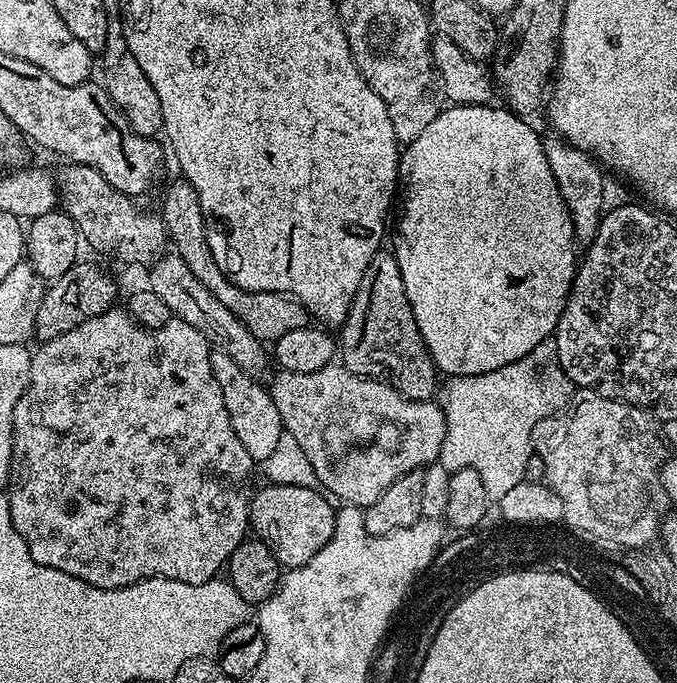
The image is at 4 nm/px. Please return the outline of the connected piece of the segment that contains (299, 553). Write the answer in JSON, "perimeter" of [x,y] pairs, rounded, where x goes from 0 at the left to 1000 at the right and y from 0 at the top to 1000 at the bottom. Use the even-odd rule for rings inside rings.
{"perimeter":[[[397,707],[391,713],[384,716],[380,723],[377,719],[369,732],[366,758],[371,777],[377,780],[386,796],[402,805],[405,817],[412,823],[415,833],[424,835],[452,829],[452,823],[458,823],[458,817],[464,817],[464,811],[470,811],[470,805],[476,805],[476,799],[482,799],[482,794],[487,794],[496,769],[498,745],[490,744],[480,722],[467,714],[405,707]]]}

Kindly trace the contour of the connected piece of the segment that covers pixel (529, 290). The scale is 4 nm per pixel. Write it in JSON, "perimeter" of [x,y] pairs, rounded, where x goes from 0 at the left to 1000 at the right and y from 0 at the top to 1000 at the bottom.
{"perimeter":[[[675,152],[657,157],[641,173],[641,179],[635,179],[635,184],[629,184],[629,190],[617,196],[617,202],[600,212],[591,230],[588,258],[594,265],[597,306],[591,310],[591,329],[585,334],[582,373],[588,384],[588,395],[594,395],[594,413],[600,413],[600,436],[606,436],[617,483],[645,540],[651,546],[659,545],[656,548],[663,552],[712,549],[721,543],[733,543],[750,531],[771,526],[802,498],[814,493],[845,428],[845,414],[854,391],[854,353],[845,335],[845,321],[824,278],[824,266],[818,266],[799,195],[792,195],[778,174],[762,170],[749,157],[733,157],[718,152]]]}

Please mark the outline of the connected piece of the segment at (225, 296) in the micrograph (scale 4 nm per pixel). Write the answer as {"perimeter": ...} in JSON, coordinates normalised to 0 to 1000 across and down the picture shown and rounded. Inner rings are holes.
{"perimeter":[[[270,261],[260,265],[242,281],[242,300],[233,305],[233,315],[242,324],[242,334],[248,338],[248,348],[258,373],[281,389],[287,407],[310,425],[331,447],[344,449],[352,439],[352,448],[343,451],[346,466],[375,489],[386,501],[405,501],[417,495],[417,489],[428,489],[428,483],[446,483],[456,479],[458,464],[455,455],[428,433],[418,433],[409,428],[368,428],[356,429],[346,413],[328,401],[322,384],[316,384],[316,372],[310,372],[310,354],[304,348],[304,325],[298,313],[298,296],[292,296],[292,278],[281,272],[281,266]],[[260,362],[260,363],[258,363]],[[357,430],[357,432],[356,432]]]}

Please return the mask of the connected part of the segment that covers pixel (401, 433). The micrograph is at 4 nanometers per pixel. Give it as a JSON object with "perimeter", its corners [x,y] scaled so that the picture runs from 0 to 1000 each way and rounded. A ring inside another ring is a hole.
{"perimeter":[[[489,533],[484,534],[483,539],[479,539],[477,543],[473,545],[473,556],[467,553],[467,556],[452,556],[452,553],[437,553],[437,556],[422,556],[419,562],[419,575],[417,575],[415,580],[411,583],[411,606],[417,612],[417,618],[419,619],[419,631],[424,634],[424,637],[433,644],[436,644],[440,650],[440,653],[445,654],[445,662],[452,668],[452,671],[456,672],[458,681],[462,682],[464,694],[468,695],[468,706],[474,716],[477,716],[479,720],[489,720],[492,723],[499,723],[499,728],[507,732],[507,736],[510,739],[518,741],[521,744],[530,744],[535,745],[538,742],[547,742],[549,736],[552,736],[566,722],[572,717],[576,710],[583,707],[585,703],[589,703],[592,697],[598,697],[603,693],[613,693],[616,687],[620,684],[619,679],[626,679],[625,682],[637,681],[638,678],[643,678],[648,672],[648,666],[651,662],[651,653],[654,653],[654,644],[657,638],[657,609],[654,606],[654,600],[651,599],[650,593],[645,590],[643,584],[637,586],[604,586],[603,581],[591,578],[591,572],[588,572],[585,568],[579,567],[578,562],[560,555],[560,553],[539,553],[535,551],[526,551],[521,545],[516,545],[513,539],[510,539],[507,534],[502,533]],[[434,586],[452,586],[452,594],[449,594],[449,606],[434,606],[440,597],[434,597],[434,594],[428,594],[428,589],[434,589]]]}

